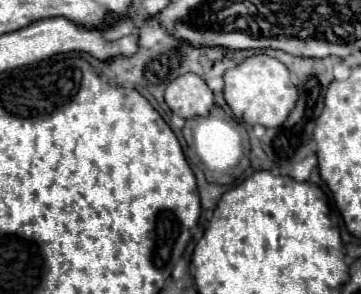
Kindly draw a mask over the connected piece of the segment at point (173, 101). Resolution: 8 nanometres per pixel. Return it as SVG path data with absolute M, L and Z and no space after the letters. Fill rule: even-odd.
M185 73L167 85L165 103L183 119L209 115L209 109L213 107L213 91L199 75Z

